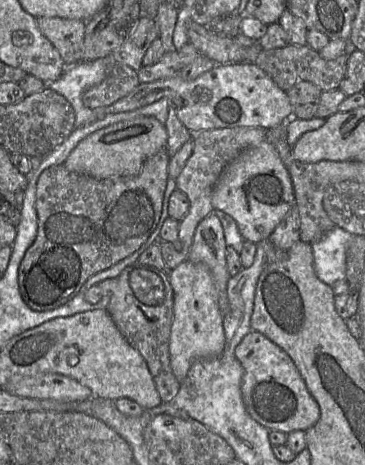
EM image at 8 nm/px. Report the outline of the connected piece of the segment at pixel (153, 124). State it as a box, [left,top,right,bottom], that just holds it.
[63,116,167,178]

